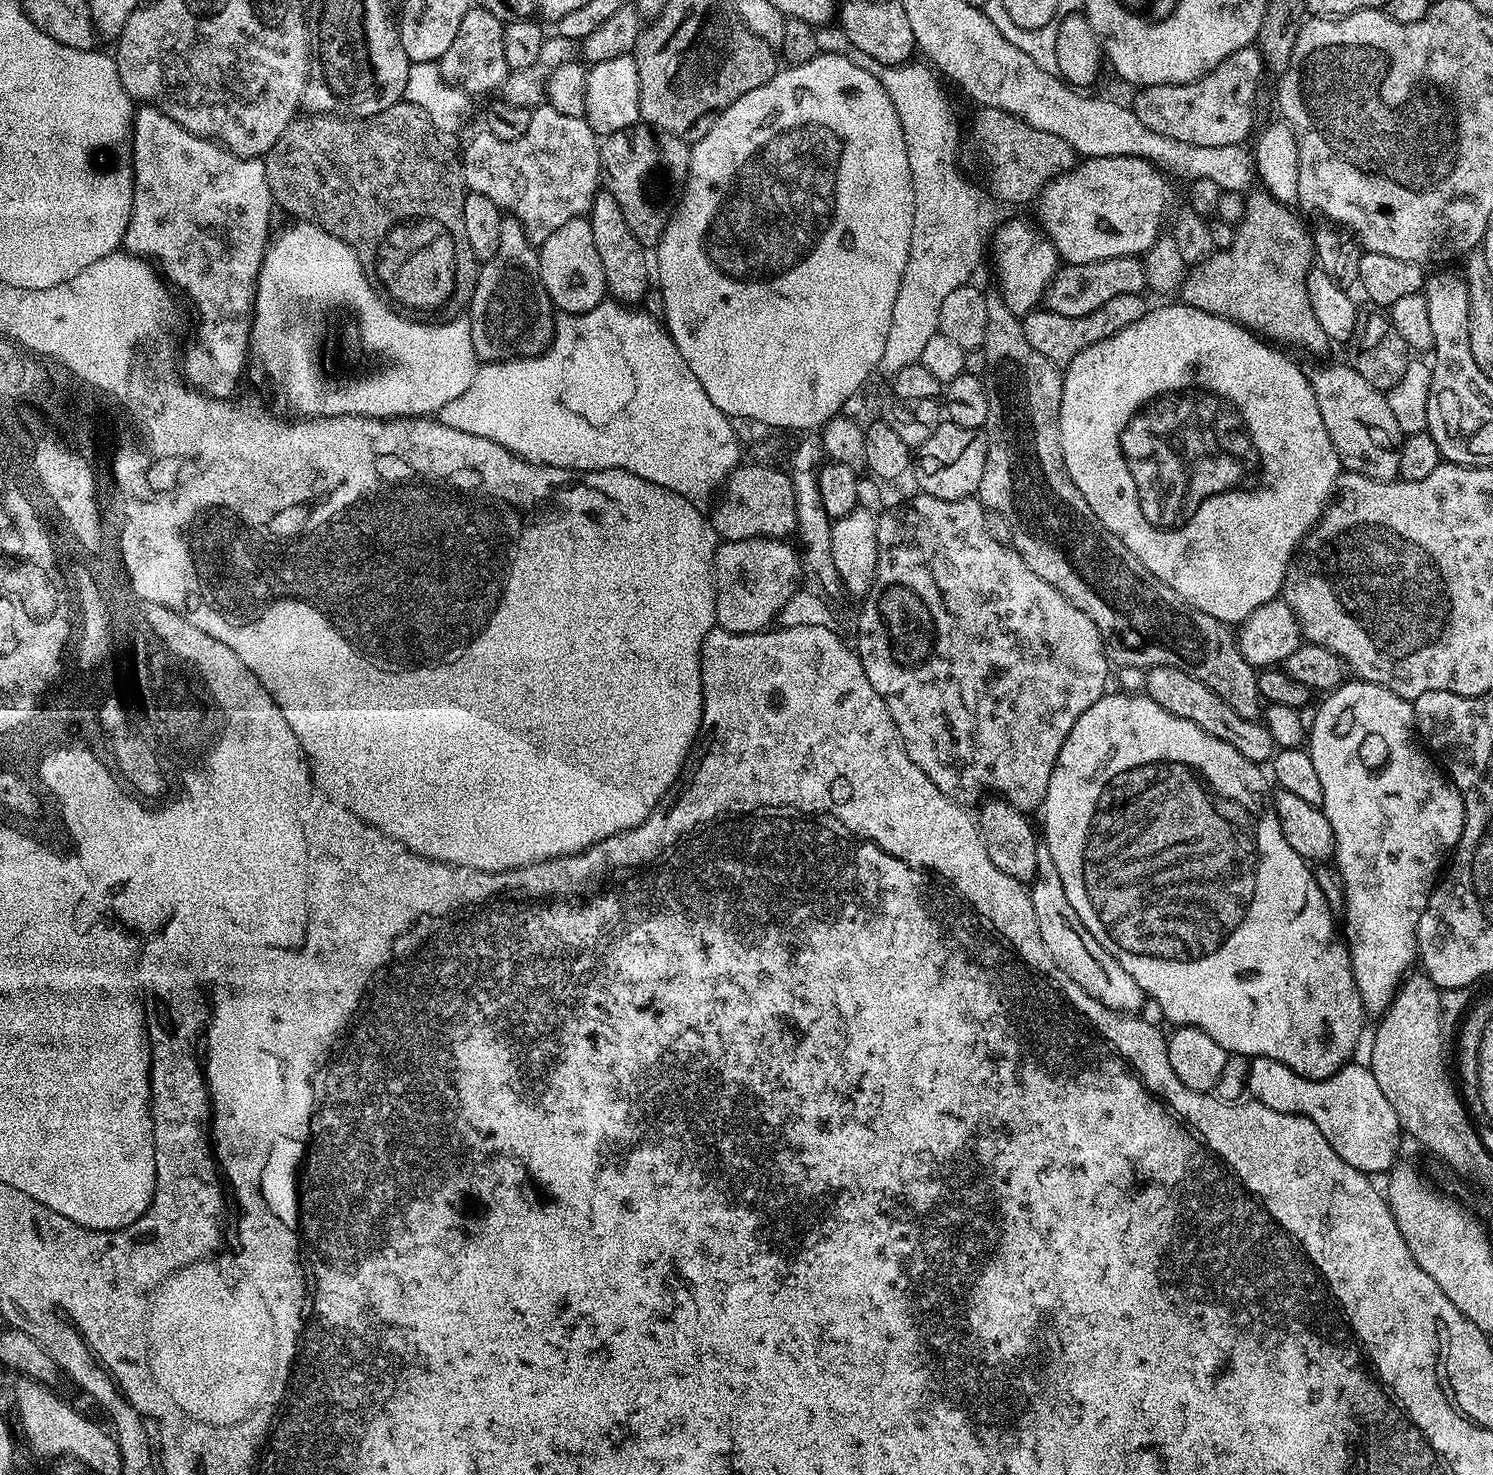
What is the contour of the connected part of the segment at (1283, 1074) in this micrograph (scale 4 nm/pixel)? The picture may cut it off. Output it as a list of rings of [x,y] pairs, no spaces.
[[[1256,1056],[1251,1059],[1250,1063],[1247,1093],[1251,1099],[1264,1106],[1269,1106],[1270,1110],[1310,1118],[1318,1127],[1318,1130],[1321,1131],[1322,1136],[1326,1138],[1326,1142],[1333,1146],[1334,1152],[1344,1162],[1350,1163],[1350,1166],[1367,1176],[1374,1176],[1374,1173],[1384,1170],[1385,1172],[1389,1171],[1395,1165],[1396,1161],[1394,1160],[1400,1146],[1402,1129],[1397,1120],[1397,1114],[1394,1113],[1394,1108],[1387,1101],[1382,1090],[1379,1089],[1371,1067],[1349,1062],[1329,1078],[1309,1080],[1307,1076],[1294,1073],[1294,1070],[1290,1070],[1288,1066],[1283,1065],[1276,1059]]]

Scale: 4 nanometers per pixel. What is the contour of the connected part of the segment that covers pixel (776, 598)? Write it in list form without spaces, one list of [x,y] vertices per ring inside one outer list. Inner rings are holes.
[[[759,536],[753,540],[726,540],[717,547],[714,557],[714,620],[728,632],[762,632],[777,619],[786,602],[801,587],[800,568],[802,556],[788,545],[787,539],[774,540],[770,536]]]

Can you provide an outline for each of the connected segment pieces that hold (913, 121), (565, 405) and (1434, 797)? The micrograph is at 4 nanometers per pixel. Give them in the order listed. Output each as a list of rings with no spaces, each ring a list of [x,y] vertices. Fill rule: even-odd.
[[[839,26],[817,27],[814,38],[818,41],[820,53],[833,52],[848,56],[850,62],[854,62],[854,66],[874,74],[874,78],[882,82],[886,94],[890,94],[890,102],[894,102],[894,110],[898,110],[902,134],[906,138],[906,154],[910,158],[910,174],[914,182],[914,226],[910,238],[910,258],[906,258],[906,270],[902,274],[898,298],[894,298],[890,334],[886,334],[886,350],[882,350],[878,369],[879,375],[891,378],[898,374],[898,370],[906,370],[906,366],[920,363],[926,342],[930,342],[930,338],[934,338],[940,331],[942,302],[950,293],[958,290],[958,286],[973,279],[972,275],[980,264],[980,255],[983,252],[985,255],[986,236],[980,233],[980,192],[964,177],[964,172],[960,169],[960,132],[956,129],[956,116],[944,97],[943,86],[936,81],[937,75],[927,63],[924,65],[916,64],[917,62],[878,62],[878,58],[870,58],[870,54],[865,54],[858,50],[858,46],[848,43],[846,34]]]
[[[606,298],[601,304],[594,306],[594,310],[586,310],[582,314],[557,315],[552,342],[548,345],[548,349],[541,352],[540,355],[520,356],[516,360],[499,360],[493,364],[481,363],[476,369],[476,377],[466,390],[466,394],[462,394],[454,402],[450,402],[440,409],[438,419],[440,423],[450,426],[454,430],[462,430],[466,434],[474,434],[478,438],[490,438],[490,442],[499,442],[503,448],[510,450],[521,460],[528,460],[532,464],[542,464],[542,458],[546,458],[546,466],[573,468],[575,472],[601,472],[606,469],[624,468],[630,474],[634,474],[646,482],[654,482],[697,506],[705,506],[704,504],[708,503],[711,505],[714,497],[723,489],[728,475],[742,463],[740,436],[736,433],[735,426],[732,425],[735,423],[722,410],[718,410],[718,406],[714,406],[714,402],[710,402],[710,394],[706,394],[702,382],[698,382],[698,378],[694,378],[694,370],[690,370],[690,366],[686,366],[686,358],[682,358],[667,327],[661,321],[655,320],[649,312],[636,306],[619,303],[611,298]],[[558,440],[562,440],[562,442],[568,440],[568,444],[570,446],[574,444],[574,448],[568,448],[568,454],[566,454],[566,448],[562,448],[564,454],[556,456],[562,460],[548,460],[550,456],[540,456],[538,450],[542,448],[540,446],[542,442],[544,442],[544,450],[550,452],[554,448],[554,444],[558,446]]]
[[[1359,678],[1349,679],[1341,684],[1339,688],[1333,688],[1321,700],[1324,701],[1318,704],[1316,708],[1316,717],[1312,723],[1310,735],[1306,740],[1306,751],[1311,754],[1314,770],[1317,772],[1319,780],[1322,781],[1322,809],[1326,818],[1329,819],[1333,831],[1333,842],[1335,844],[1334,865],[1341,872],[1342,882],[1345,884],[1342,920],[1344,920],[1345,930],[1348,931],[1346,947],[1348,955],[1352,957],[1354,982],[1360,991],[1365,1013],[1372,1014],[1372,1012],[1376,1012],[1375,1014],[1383,1014],[1396,996],[1396,989],[1399,988],[1400,981],[1409,975],[1410,969],[1413,967],[1411,964],[1414,964],[1417,959],[1416,927],[1422,918],[1422,910],[1427,906],[1429,898],[1432,897],[1432,890],[1438,883],[1438,877],[1441,875],[1450,853],[1455,849],[1456,843],[1460,841],[1460,835],[1464,829],[1464,799],[1451,779],[1441,769],[1441,773],[1436,769],[1435,762],[1431,760],[1433,757],[1423,747],[1420,749],[1416,745],[1416,740],[1418,741],[1416,716],[1412,713],[1412,704],[1409,701],[1402,699],[1398,694],[1394,694],[1382,686],[1371,684],[1370,681]]]

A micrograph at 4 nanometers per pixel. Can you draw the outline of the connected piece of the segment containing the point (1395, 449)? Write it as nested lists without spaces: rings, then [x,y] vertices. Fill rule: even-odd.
[[[1348,362],[1316,368],[1310,372],[1310,379],[1318,410],[1325,420],[1326,434],[1330,434],[1330,442],[1341,465],[1348,472],[1357,472],[1371,480],[1397,479],[1402,433],[1390,411],[1387,395],[1370,386],[1370,382],[1366,382],[1366,378],[1362,378],[1362,374],[1358,374],[1358,370],[1354,370]],[[1355,412],[1356,420],[1344,420]]]

